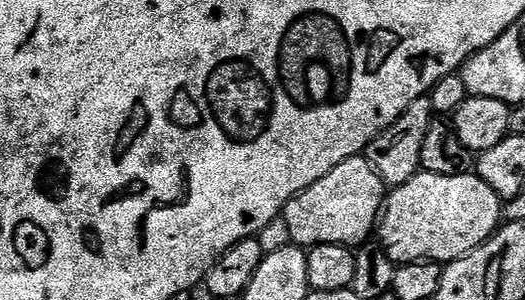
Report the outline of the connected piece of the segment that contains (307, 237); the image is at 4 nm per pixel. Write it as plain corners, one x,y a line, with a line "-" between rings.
363,154
350,157
342,161
326,177
314,181
304,191
289,201
282,212
282,223
288,226
288,235
293,244
305,249
311,249
320,243
336,243
338,246
360,245
365,242
368,234
375,232
378,227
378,220
382,214
382,208
386,202
386,184
384,178
370,165
370,161

